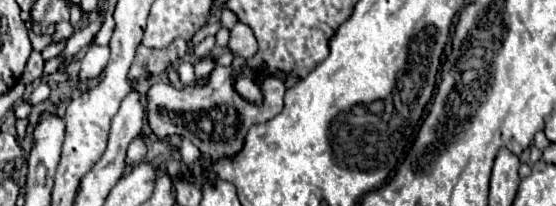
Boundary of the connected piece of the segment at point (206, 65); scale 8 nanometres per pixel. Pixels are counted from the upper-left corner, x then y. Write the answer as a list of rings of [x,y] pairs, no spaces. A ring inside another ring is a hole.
[[[210,58],[198,60],[198,62],[196,62],[196,66],[194,66],[194,72],[196,72],[196,82],[206,80],[206,78],[208,78],[208,74],[214,70],[214,66],[216,66],[216,64],[214,64]]]

